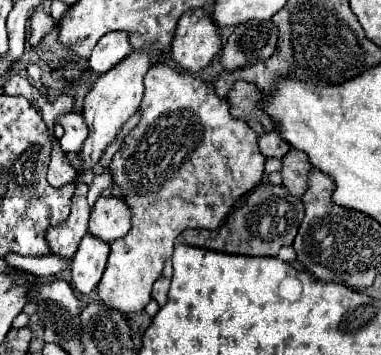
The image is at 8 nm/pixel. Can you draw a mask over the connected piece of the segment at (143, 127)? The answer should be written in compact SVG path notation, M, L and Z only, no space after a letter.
M161 62L151 66L145 74L141 120L125 136L109 164L113 184L121 188L131 208L131 230L117 242L111 242L107 268L97 286L103 304L131 316L141 312L151 300L151 286L161 276L165 260L173 254L175 238L191 226L217 230L241 196L261 182L263 164L265 156L259 152L257 134L243 120L235 120L229 114L227 100L219 98L211 84Z

